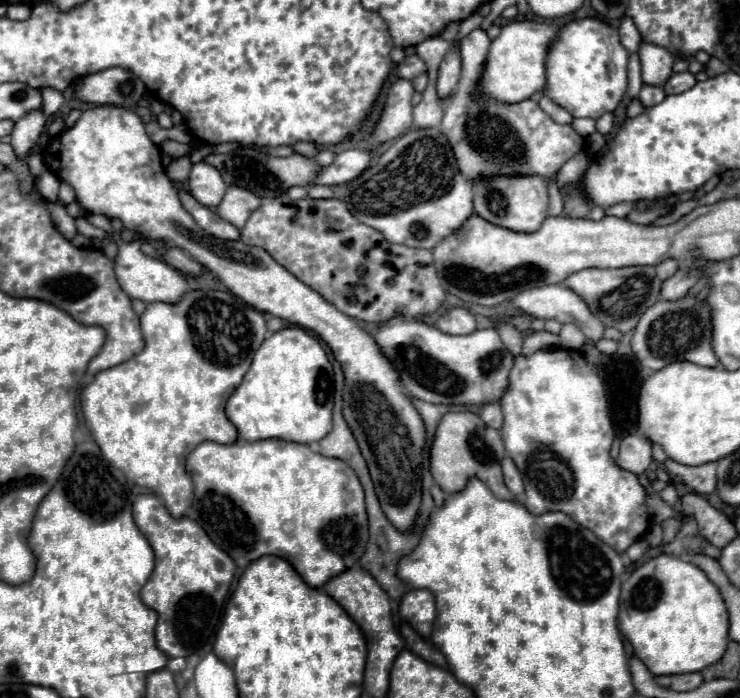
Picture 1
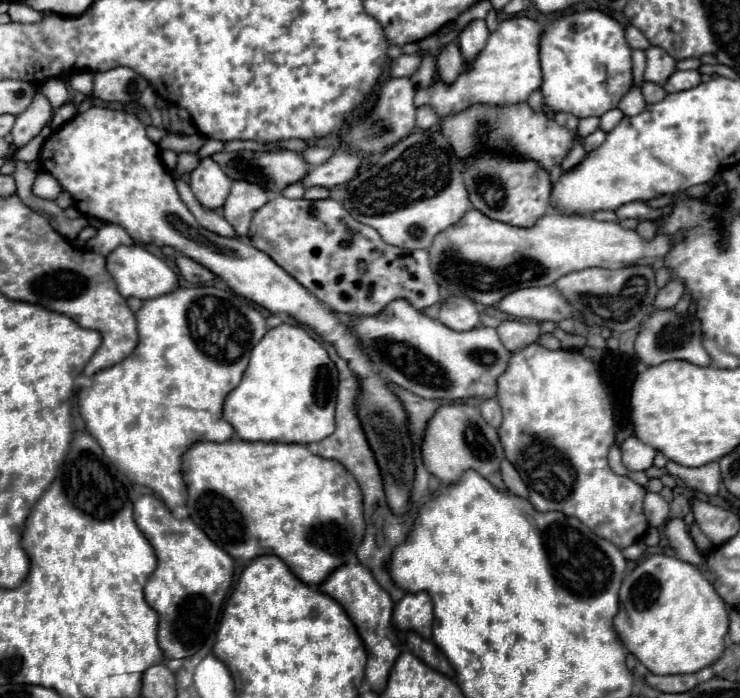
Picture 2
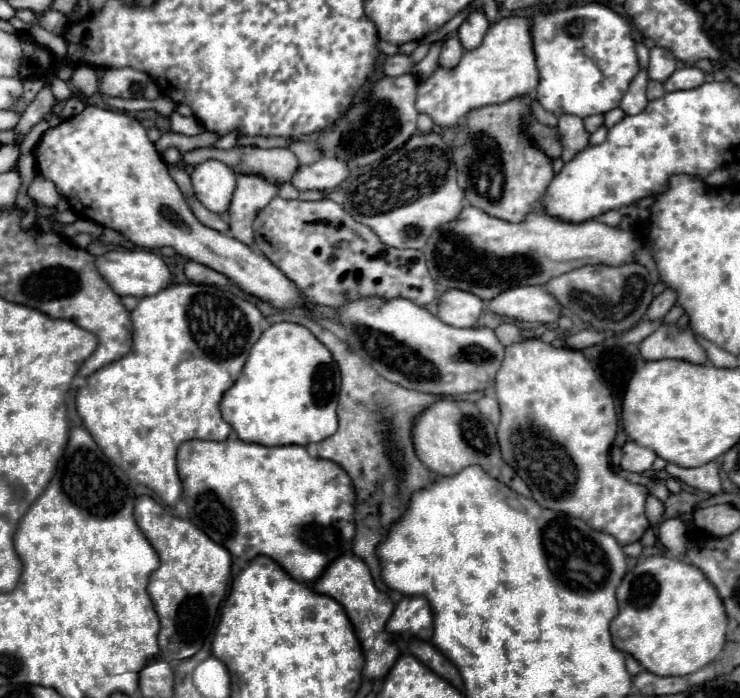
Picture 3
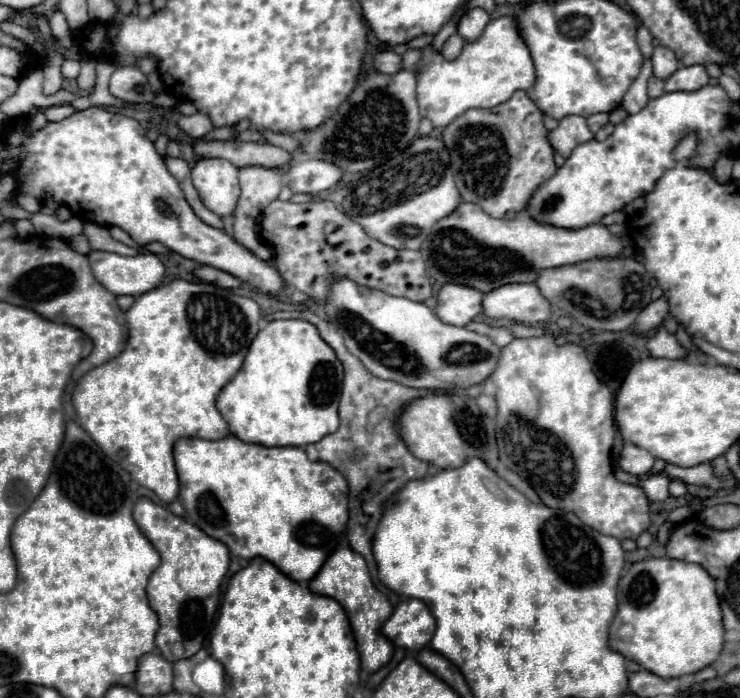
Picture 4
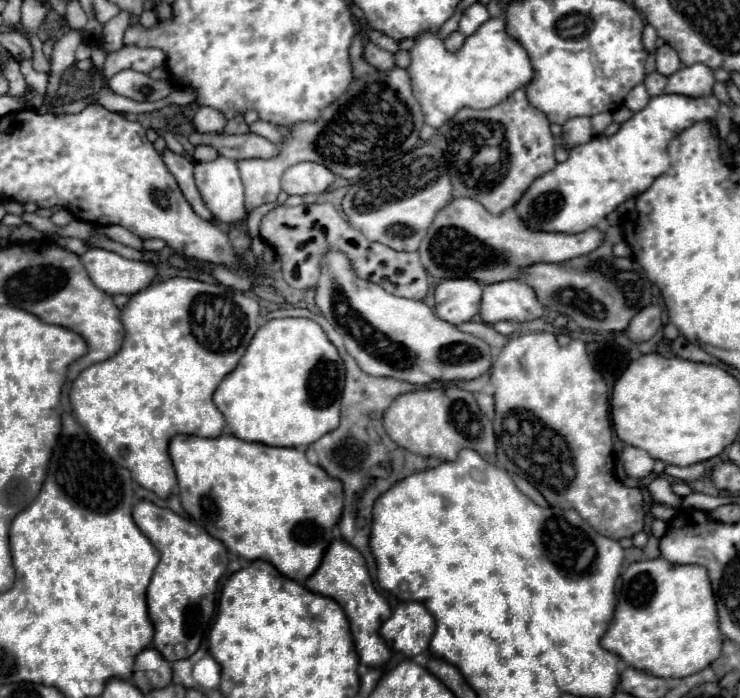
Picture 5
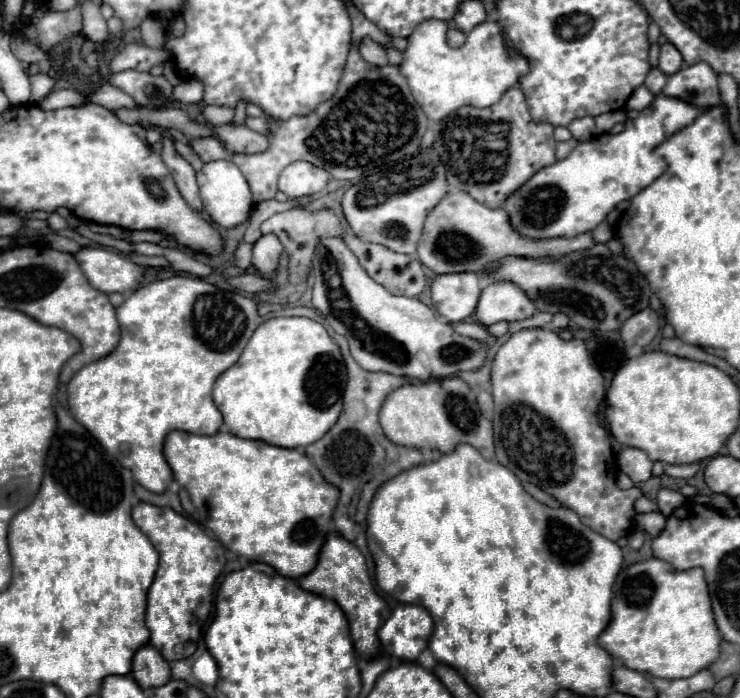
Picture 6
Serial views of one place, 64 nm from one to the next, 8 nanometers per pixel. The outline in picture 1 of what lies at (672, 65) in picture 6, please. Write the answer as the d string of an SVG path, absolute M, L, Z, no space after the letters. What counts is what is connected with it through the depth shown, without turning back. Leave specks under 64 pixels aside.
M644 40L638 46L638 56L642 66L642 82L650 86L664 86L672 76L674 56L666 48Z

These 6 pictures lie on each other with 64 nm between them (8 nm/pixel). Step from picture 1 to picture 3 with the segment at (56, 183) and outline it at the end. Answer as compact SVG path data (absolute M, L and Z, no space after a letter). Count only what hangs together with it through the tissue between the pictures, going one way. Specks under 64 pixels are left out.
M40 174L30 182L30 186L28 186L28 196L34 198L34 200L38 200L38 202L44 204L44 206L56 206L58 200L60 200L60 194L58 194L54 182L46 180L46 178L40 176Z

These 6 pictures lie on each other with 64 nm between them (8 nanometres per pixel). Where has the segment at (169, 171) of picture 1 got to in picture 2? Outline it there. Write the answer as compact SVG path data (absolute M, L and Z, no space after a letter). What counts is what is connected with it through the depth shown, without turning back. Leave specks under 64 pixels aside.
M178 154L178 162L176 162L176 168L174 168L174 174L178 174L178 176L182 176L182 174L186 174L186 172L192 172L192 168L196 168L196 164L198 164L200 160L198 160L198 156L196 154Z

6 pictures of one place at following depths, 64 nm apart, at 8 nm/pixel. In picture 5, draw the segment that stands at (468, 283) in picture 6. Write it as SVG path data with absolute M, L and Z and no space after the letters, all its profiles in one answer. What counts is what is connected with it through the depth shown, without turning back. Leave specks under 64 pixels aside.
M442 280L434 292L436 314L458 326L472 320L480 310L482 284L476 280Z

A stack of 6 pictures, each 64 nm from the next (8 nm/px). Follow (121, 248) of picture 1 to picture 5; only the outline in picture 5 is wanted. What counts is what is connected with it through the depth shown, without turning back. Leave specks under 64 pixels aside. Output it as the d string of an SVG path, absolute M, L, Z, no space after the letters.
M90 248L86 254L82 254L82 262L92 278L92 282L108 292L108 294L136 294L148 284L152 284L156 276L156 264L144 262L144 260L128 260L120 254L102 250L102 248Z

